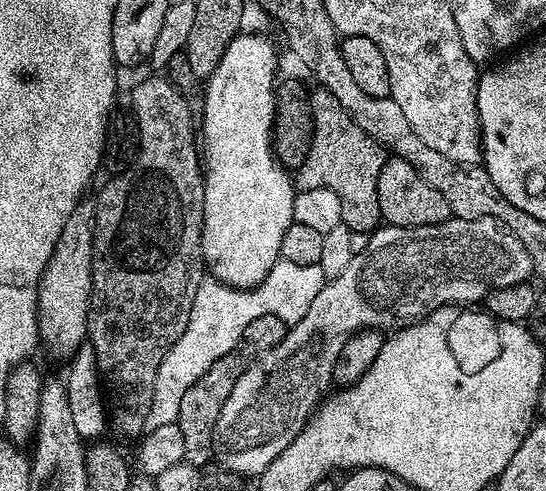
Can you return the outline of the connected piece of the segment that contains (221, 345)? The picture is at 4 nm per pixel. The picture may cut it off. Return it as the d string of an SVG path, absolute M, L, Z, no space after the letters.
M281 258L276 266L272 266L264 282L255 288L233 288L213 278L203 279L200 290L196 290L196 302L192 302L192 314L188 314L188 326L184 326L184 334L176 338L157 371L145 433L177 423L184 390L188 390L208 367L236 347L251 322L264 318L264 314L276 314L276 318L288 326L300 322L300 318L308 314L308 306L312 306L327 279L319 264L296 266L296 262Z

